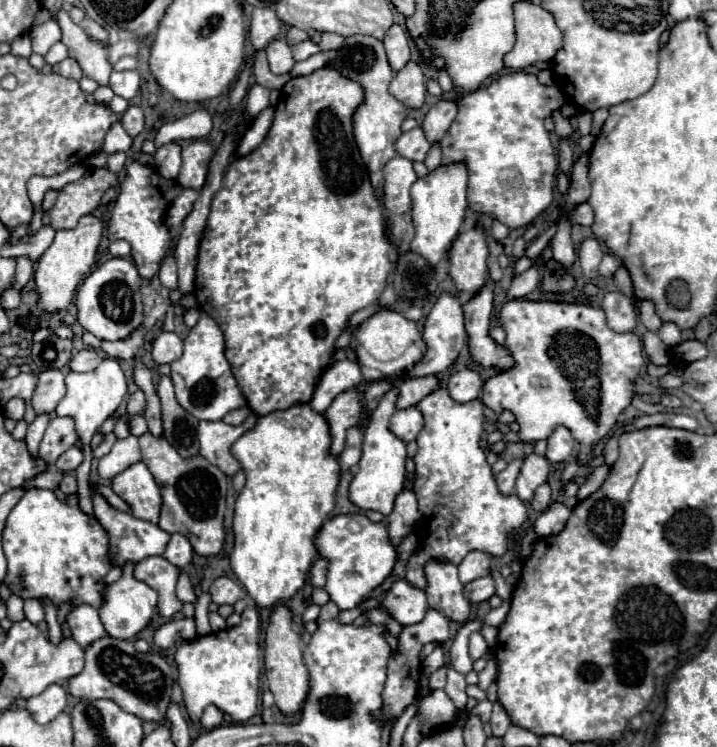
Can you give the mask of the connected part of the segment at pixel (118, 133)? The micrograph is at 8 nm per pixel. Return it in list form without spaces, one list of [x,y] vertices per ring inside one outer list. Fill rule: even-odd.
[[[115,122],[107,136],[105,136],[105,142],[103,142],[103,152],[105,154],[115,154],[115,152],[127,152],[129,146],[131,146],[131,136],[123,130],[121,122]]]

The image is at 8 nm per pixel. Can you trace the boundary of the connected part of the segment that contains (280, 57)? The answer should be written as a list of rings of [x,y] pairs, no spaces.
[[[273,40],[267,46],[267,60],[273,74],[289,74],[293,70],[293,52],[285,40]]]

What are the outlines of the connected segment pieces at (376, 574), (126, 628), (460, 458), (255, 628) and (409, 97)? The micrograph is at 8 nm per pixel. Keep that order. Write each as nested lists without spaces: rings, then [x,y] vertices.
[[[363,514],[335,516],[327,520],[315,536],[315,548],[321,558],[327,558],[331,562],[331,566],[327,568],[325,590],[341,610],[357,608],[369,596],[369,592],[391,574],[397,556],[395,546],[387,536],[387,524],[375,524]]]
[[[125,564],[125,568],[127,570],[123,570],[121,578],[109,584],[107,590],[103,590],[103,606],[99,606],[99,616],[109,636],[131,640],[139,630],[143,630],[149,624],[157,606],[157,592],[133,576],[133,564]]]
[[[437,388],[427,398],[423,398],[423,402],[419,402],[417,408],[425,418],[425,426],[419,432],[419,438],[417,438],[419,452],[413,458],[417,466],[413,490],[419,498],[419,510],[423,514],[421,522],[427,534],[423,536],[423,544],[419,546],[419,550],[409,558],[405,578],[409,584],[417,588],[425,588],[427,582],[423,576],[423,566],[427,560],[435,558],[435,560],[449,560],[453,564],[459,564],[471,550],[481,550],[491,556],[505,554],[509,548],[509,538],[527,520],[527,510],[517,496],[503,496],[497,490],[491,466],[485,460],[485,452],[479,448],[479,438],[483,434],[483,402],[481,400],[459,404],[449,396],[445,388]]]
[[[253,604],[241,614],[241,624],[221,632],[201,636],[181,644],[175,652],[179,668],[179,686],[193,722],[197,722],[207,704],[215,704],[235,722],[245,722],[257,712],[261,688],[261,648],[259,648],[259,614]]]
[[[409,60],[393,78],[389,92],[407,108],[419,108],[425,102],[425,74],[421,64]]]

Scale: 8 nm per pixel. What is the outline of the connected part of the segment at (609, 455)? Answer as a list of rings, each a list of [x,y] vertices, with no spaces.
[[[611,436],[611,438],[605,442],[605,450],[603,450],[607,466],[611,466],[611,464],[617,460],[617,452],[619,452],[619,448],[617,448],[617,436]]]

